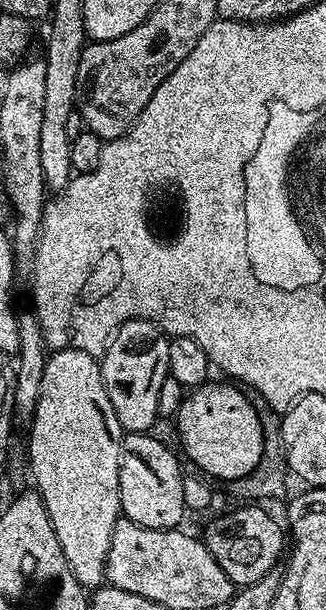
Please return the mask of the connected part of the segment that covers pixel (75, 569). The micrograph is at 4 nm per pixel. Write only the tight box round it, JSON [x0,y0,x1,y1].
[29,349,123,591]

